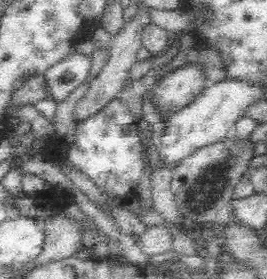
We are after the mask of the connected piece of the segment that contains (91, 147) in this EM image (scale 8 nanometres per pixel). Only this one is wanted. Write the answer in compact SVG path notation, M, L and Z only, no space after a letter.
M97 115L87 118L85 122L77 123L74 142L69 150L61 148L67 159L71 159L73 165L81 168L89 175L90 180L107 197L118 196L121 201L136 198L135 190L139 185L141 175L145 168L144 149L137 122L119 125L99 124Z

